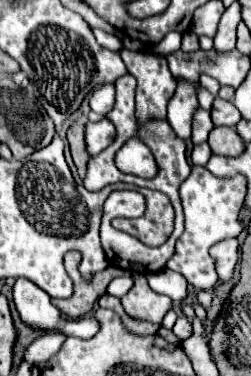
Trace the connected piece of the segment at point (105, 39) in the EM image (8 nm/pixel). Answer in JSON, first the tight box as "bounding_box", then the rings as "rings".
{"bounding_box":[94,29,122,53],"rings":[[[94,29],[94,35],[96,35],[96,39],[98,39],[98,43],[102,45],[102,47],[106,47],[106,49],[110,49],[110,51],[114,51],[114,53],[118,53],[118,51],[122,51],[122,41],[116,37],[116,35],[112,35],[112,33],[106,33],[106,31],[102,31],[102,29]]]}

